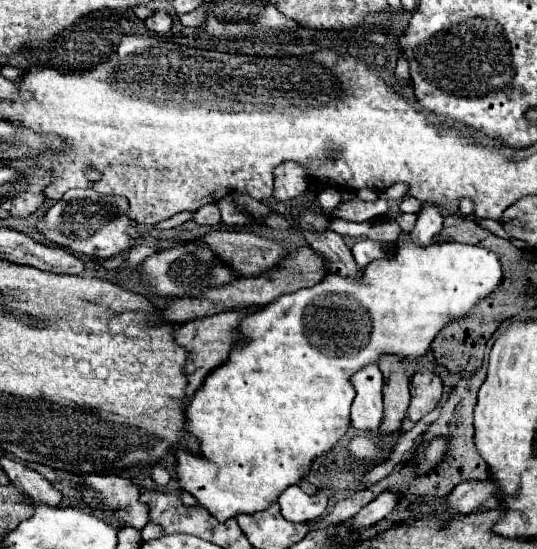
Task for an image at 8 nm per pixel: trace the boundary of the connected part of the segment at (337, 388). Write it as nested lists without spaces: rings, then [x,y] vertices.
[[[401,233],[399,241],[397,241],[395,255],[387,257],[387,259],[371,261],[363,269],[363,279],[347,279],[347,277],[339,277],[337,273],[331,273],[331,275],[327,275],[327,279],[323,283],[317,283],[311,289],[299,289],[299,293],[283,295],[283,297],[271,301],[269,305],[259,309],[259,315],[253,315],[253,319],[247,319],[247,323],[243,323],[243,331],[247,331],[247,335],[251,335],[251,343],[247,343],[247,347],[243,347],[243,351],[231,351],[231,363],[227,363],[227,367],[219,367],[219,371],[215,371],[215,375],[209,375],[205,379],[203,387],[193,395],[193,399],[187,405],[187,411],[185,411],[187,413],[187,431],[191,431],[201,441],[201,457],[189,455],[183,447],[179,447],[177,475],[179,475],[181,487],[185,491],[189,491],[199,501],[201,507],[207,507],[207,511],[213,511],[213,517],[219,523],[225,523],[225,521],[237,517],[239,513],[263,511],[269,505],[277,503],[281,491],[285,491],[289,485],[295,485],[305,473],[309,473],[313,457],[327,453],[349,429],[349,407],[351,407],[353,397],[355,397],[355,391],[349,385],[349,377],[355,371],[359,371],[359,367],[365,367],[367,363],[377,363],[381,353],[403,355],[403,359],[415,359],[415,357],[425,355],[431,341],[435,339],[435,335],[447,323],[465,317],[479,301],[483,301],[487,295],[491,295],[499,287],[501,279],[503,279],[503,267],[499,261],[499,253],[495,253],[491,249],[467,245],[467,243],[455,243],[455,241],[443,241],[443,243],[433,243],[433,245],[421,247],[421,245],[415,245],[407,233]]]

